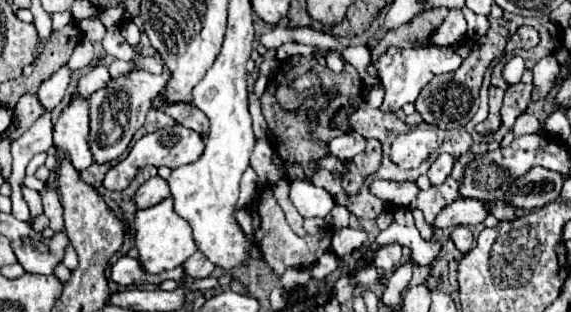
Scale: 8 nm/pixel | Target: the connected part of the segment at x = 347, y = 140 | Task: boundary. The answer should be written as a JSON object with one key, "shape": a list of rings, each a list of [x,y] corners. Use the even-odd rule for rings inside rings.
{"shape":[[[356,131],[344,133],[342,137],[328,141],[330,155],[334,155],[338,159],[352,159],[356,153],[360,153],[364,149],[364,145],[366,145],[366,139],[360,137]]]}

